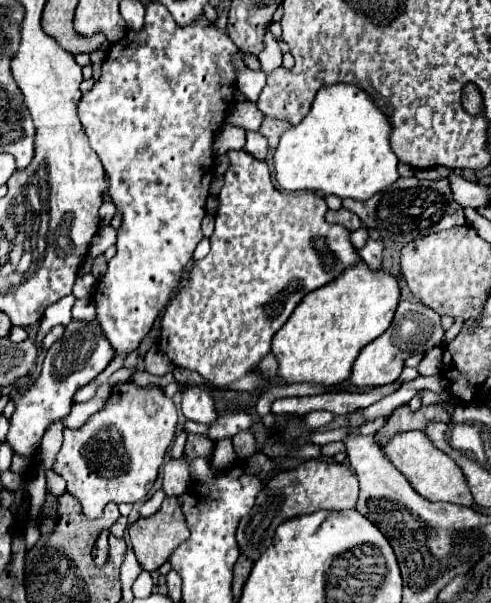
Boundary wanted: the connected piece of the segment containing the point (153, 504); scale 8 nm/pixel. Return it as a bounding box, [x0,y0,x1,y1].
[140,490,166,516]

